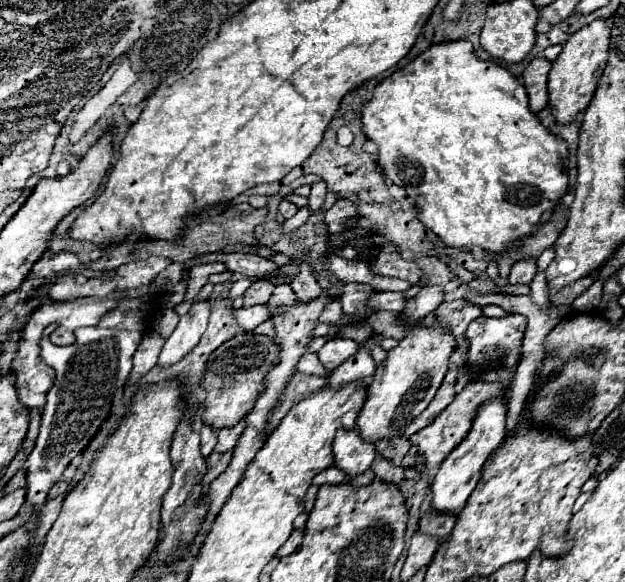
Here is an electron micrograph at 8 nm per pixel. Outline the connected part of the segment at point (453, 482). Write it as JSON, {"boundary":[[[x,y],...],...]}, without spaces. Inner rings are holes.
{"boundary":[[[496,398],[494,402],[490,400],[480,408],[480,414],[476,414],[468,436],[452,450],[452,454],[442,462],[438,474],[434,476],[434,482],[430,486],[434,510],[440,510],[440,514],[460,514],[470,492],[474,490],[476,482],[482,476],[484,462],[492,456],[492,452],[496,452],[496,448],[506,438],[504,424],[506,424],[506,400]]]}

